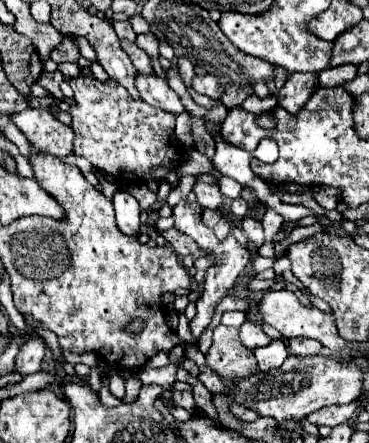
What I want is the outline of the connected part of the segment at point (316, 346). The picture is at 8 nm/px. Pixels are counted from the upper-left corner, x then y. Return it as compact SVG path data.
M290 338L288 340L290 354L320 354L322 346L316 340L310 338Z

